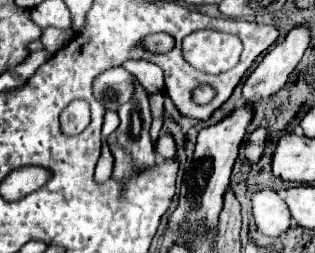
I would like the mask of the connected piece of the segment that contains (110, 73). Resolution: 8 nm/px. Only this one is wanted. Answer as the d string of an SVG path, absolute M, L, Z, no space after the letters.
M122 66L102 72L102 78L92 82L92 90L116 90L116 108L132 96L132 74Z

